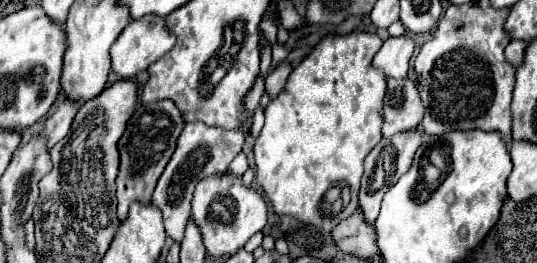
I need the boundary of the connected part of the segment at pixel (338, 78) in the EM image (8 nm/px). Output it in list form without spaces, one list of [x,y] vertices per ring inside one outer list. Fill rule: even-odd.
[[[351,31],[347,35],[339,35],[339,37],[325,37],[317,43],[317,47],[291,71],[287,85],[283,89],[283,93],[273,99],[267,109],[265,109],[265,127],[259,135],[259,139],[255,141],[255,181],[257,185],[265,191],[265,195],[269,197],[269,201],[275,207],[275,213],[283,213],[283,215],[293,215],[297,219],[301,219],[303,223],[315,225],[317,229],[323,231],[331,231],[339,221],[343,221],[345,217],[349,217],[351,213],[357,211],[357,193],[359,193],[359,181],[363,175],[363,161],[369,155],[369,151],[379,143],[381,139],[381,123],[383,123],[383,95],[385,95],[385,83],[387,77],[381,69],[375,69],[371,65],[375,53],[381,49],[383,41],[379,39],[379,35],[375,33],[367,33],[367,31]],[[329,191],[337,191],[337,199],[333,203],[329,203]]]

